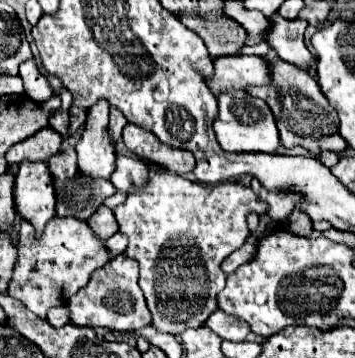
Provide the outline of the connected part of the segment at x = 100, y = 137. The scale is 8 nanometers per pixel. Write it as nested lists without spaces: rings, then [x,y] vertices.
[[[99,102],[93,106],[81,142],[77,144],[77,168],[83,176],[109,180],[115,172],[115,150],[107,134],[109,126],[109,106]]]

